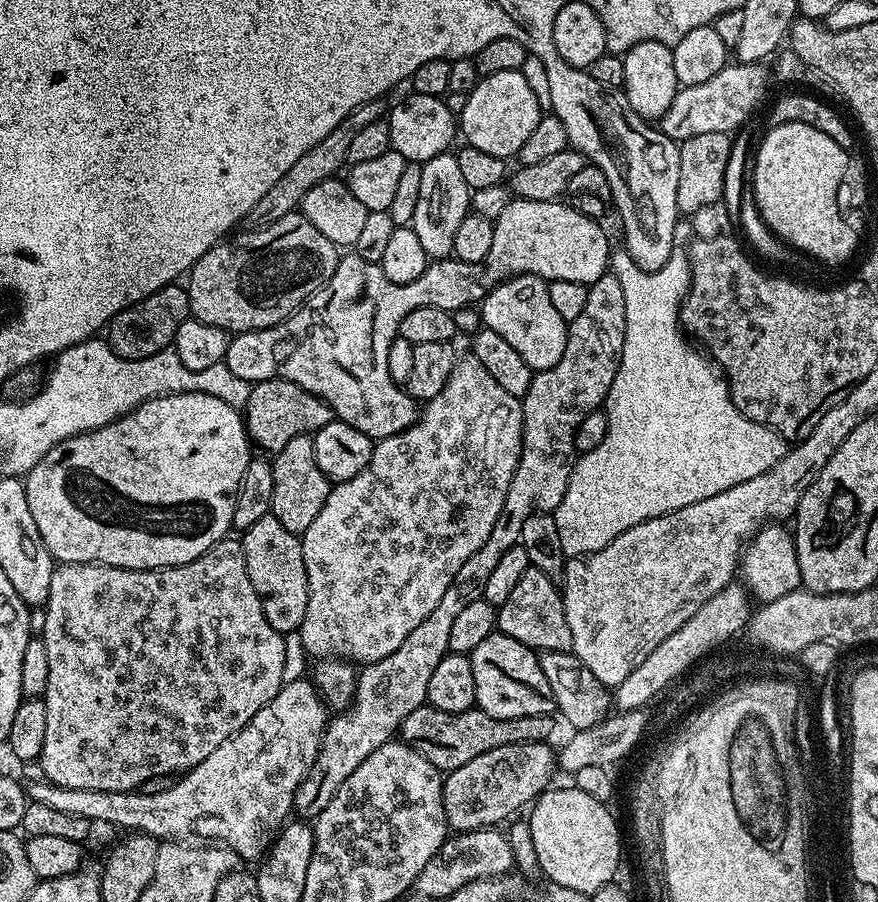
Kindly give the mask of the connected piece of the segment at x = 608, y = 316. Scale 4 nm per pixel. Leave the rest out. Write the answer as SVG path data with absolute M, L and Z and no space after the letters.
M605 274L602 278L598 278L593 284L588 285L588 297L586 298L586 306L582 309L582 314L578 314L578 318L574 318L568 325L568 337L566 338L566 350L562 354L562 358L558 358L558 362L554 362L554 366L550 366L546 370L536 372L530 382L530 390L526 390L526 394L522 398L524 405L524 446L520 450L520 461L514 470L514 478L510 482L510 490L506 490L506 502L502 502L502 514L498 514L498 522L494 522L494 530L490 530L490 538L486 538L486 542L482 542L482 547L479 550L474 550L474 554L470 554L470 558L466 558L466 563L463 564L462 570L458 570L458 574L454 574L454 582L450 586L450 590L446 590L446 594L442 594L442 599L438 602L438 606L434 606L434 610L430 610L430 614L426 618L426 622L421 622L415 630L410 630L410 634L406 638L406 642L402 642L402 646L398 646L398 650L394 650L394 654L386 654L386 658L382 658L378 662L367 665L359 673L356 679L356 694L352 699L351 704L347 708L337 711L335 715L329 719L328 727L324 729L324 736L320 740L320 749L316 755L316 760L312 764L312 769L308 772L308 777L298 786L298 790L294 794L294 802L292 803L295 815L300 818L314 818L322 810L326 810L326 806L330 802L330 798L334 798L334 794L338 790L338 786L342 786L342 782L346 782L346 778L350 778L350 774L354 774L354 770L358 770L358 766L362 766L362 762L366 762L366 758L370 758L370 754L374 754L374 750L378 750L378 746L388 743L399 733L402 722L406 718L406 714L412 713L413 710L425 707L428 698L428 687L430 686L430 674L434 674L434 666L438 666L438 662L442 662L442 658L449 653L450 646L450 630L454 627L454 622L458 618L458 614L462 614L462 610L466 610L466 606L470 606L470 602L481 599L486 590L486 582L490 579L490 574L502 558L502 554L506 554L506 550L510 550L510 546L519 544L520 535L522 534L522 525L526 523L526 518L530 518L539 512L555 513L558 505L562 502L562 498L566 494L566 486L570 482L570 474L572 466L578 459L578 449L576 447L576 431L580 428L580 424L585 420L590 413L597 411L608 398L608 391L614 382L614 374L620 365L620 355L622 354L622 342L624 341L624 331L626 330L626 298L620 289L618 278L611 274Z

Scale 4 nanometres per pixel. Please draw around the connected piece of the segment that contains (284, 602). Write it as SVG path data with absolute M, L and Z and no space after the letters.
M270 514L258 518L254 526L242 532L246 574L250 574L250 582L254 582L254 590L262 602L266 622L270 622L270 626L282 634L295 633L302 618L306 618L308 579L300 541L301 537L297 533L286 530L286 526L282 526L282 522Z

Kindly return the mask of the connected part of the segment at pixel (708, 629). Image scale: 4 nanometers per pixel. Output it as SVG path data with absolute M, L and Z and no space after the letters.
M733 582L718 590L714 598L698 606L694 618L686 618L686 622L678 630L674 630L670 638L660 643L658 650L653 650L628 677L622 678L622 682L615 685L615 707L621 712L644 708L659 692L667 693L677 681L688 676L701 660L723 649L723 644L734 639L743 628L745 631L749 627L753 611L753 601L739 583Z

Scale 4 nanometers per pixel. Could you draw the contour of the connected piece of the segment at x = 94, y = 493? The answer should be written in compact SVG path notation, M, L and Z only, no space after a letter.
M171 392L169 396L159 396L142 402L120 420L110 422L98 430L83 432L80 436L66 438L66 442L58 442L58 446L47 452L38 462L38 466L34 466L34 470L30 470L28 475L23 477L26 502L30 506L34 523L38 526L38 534L42 534L42 542L47 546L53 561L61 564L109 564L130 570L178 566L194 562L194 558L206 554L210 546L229 535L238 486L242 482L242 474L246 474L250 459L248 448L250 449L250 441L243 415L226 402L222 402L222 398L214 398L201 392Z

